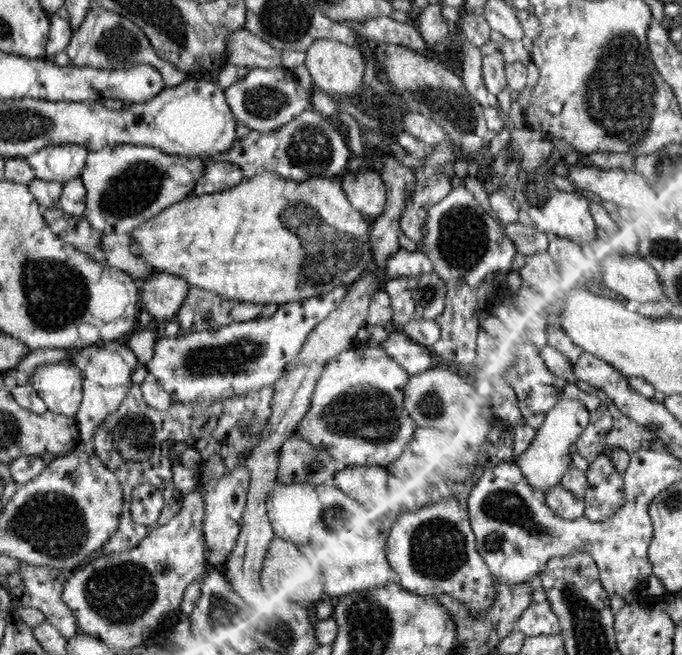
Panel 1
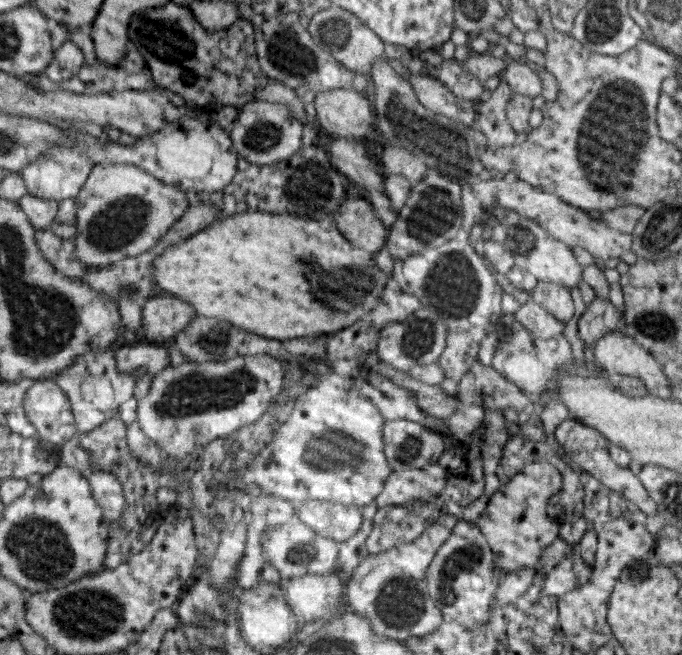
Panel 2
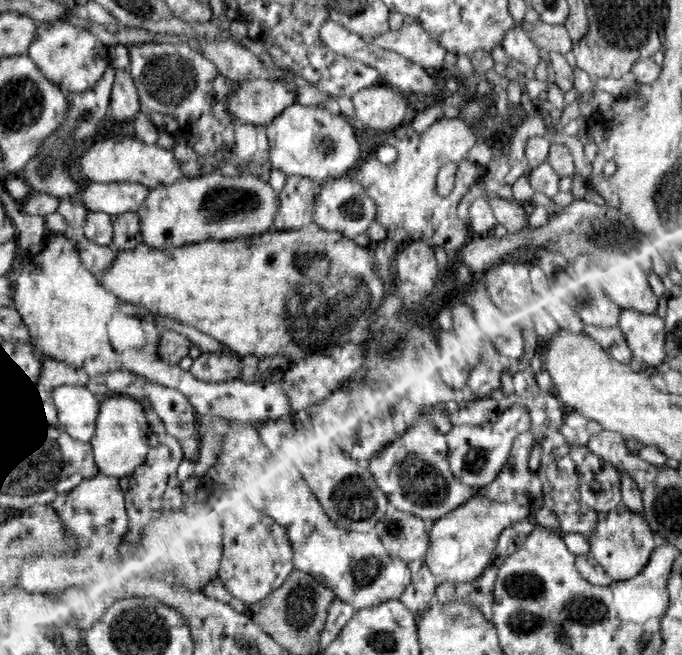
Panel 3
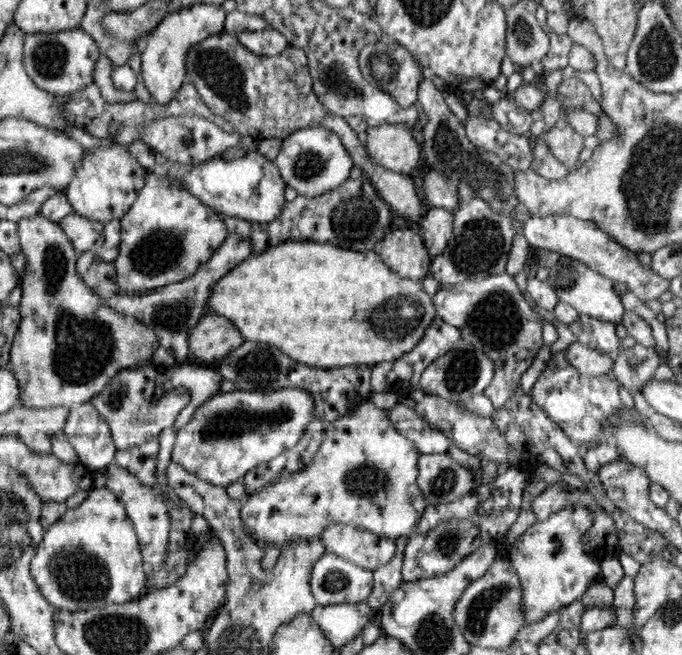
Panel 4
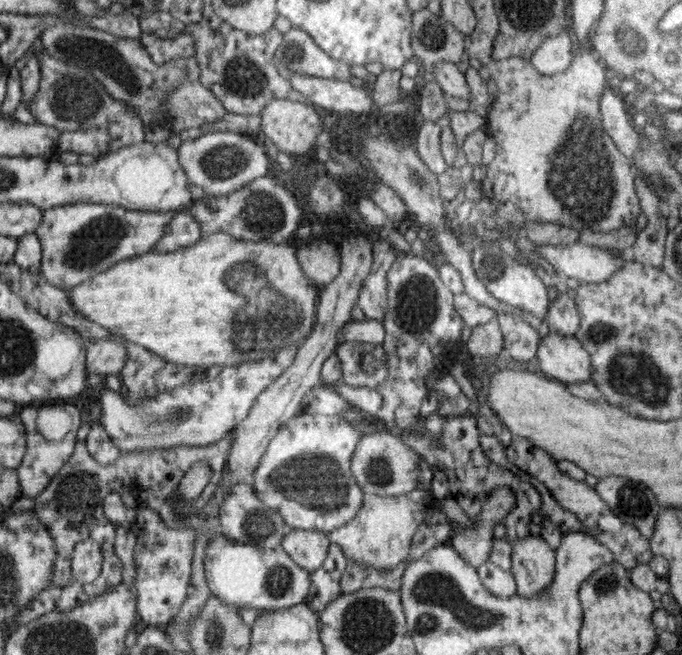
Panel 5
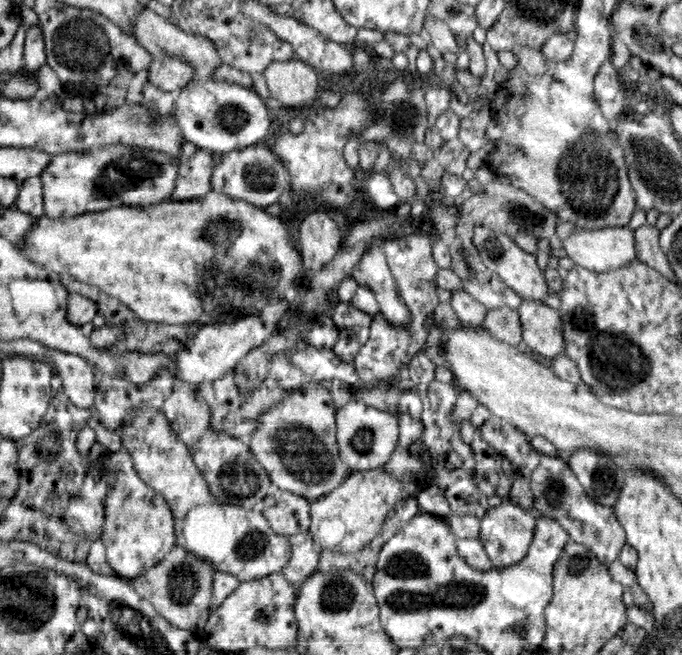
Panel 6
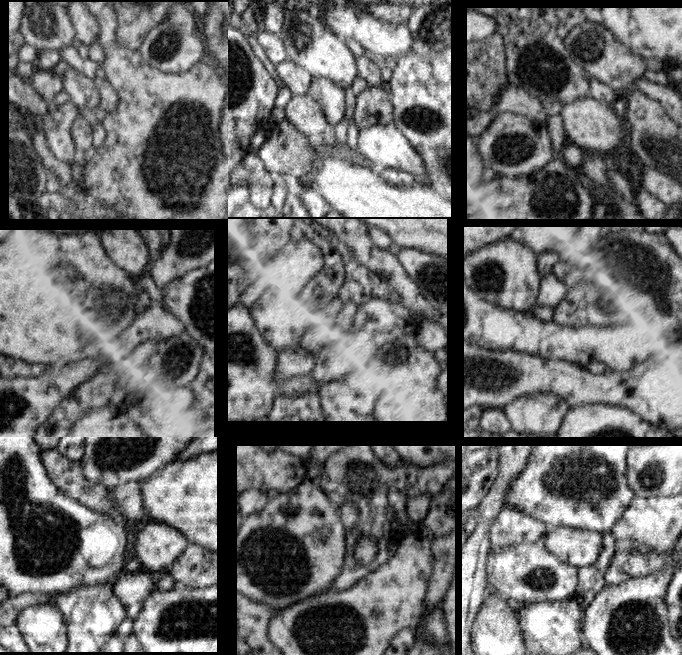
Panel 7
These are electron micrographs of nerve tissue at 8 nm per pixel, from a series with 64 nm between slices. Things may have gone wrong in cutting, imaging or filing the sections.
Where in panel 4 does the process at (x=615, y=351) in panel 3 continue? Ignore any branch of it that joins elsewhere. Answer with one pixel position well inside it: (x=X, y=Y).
(x=598, y=335)

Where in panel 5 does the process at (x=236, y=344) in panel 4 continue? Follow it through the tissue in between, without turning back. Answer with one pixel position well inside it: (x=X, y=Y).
(x=108, y=359)

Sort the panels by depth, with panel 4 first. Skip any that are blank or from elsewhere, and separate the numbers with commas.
4, 2, 7, 1, 5, 6, 3

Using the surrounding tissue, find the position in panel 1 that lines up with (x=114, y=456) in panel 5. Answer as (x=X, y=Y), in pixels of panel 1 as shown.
(x=168, y=398)

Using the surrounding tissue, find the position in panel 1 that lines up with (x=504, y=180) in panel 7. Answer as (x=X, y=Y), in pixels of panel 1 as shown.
(x=259, y=134)

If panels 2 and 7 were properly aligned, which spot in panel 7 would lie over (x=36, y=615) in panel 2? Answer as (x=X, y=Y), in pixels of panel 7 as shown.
(x=275, y=629)

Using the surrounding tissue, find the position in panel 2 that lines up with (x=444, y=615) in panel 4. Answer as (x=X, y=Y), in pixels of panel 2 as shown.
(x=411, y=582)

